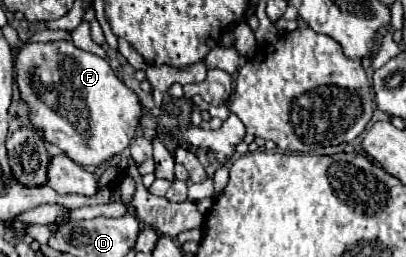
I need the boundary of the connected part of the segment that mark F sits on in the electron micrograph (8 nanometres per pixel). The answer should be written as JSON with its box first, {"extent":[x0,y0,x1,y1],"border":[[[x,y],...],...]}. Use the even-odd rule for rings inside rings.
{"extent":[18,42,142,166],"border":[[[28,42],[18,58],[18,88],[30,108],[30,124],[44,130],[50,144],[56,144],[80,166],[102,166],[130,146],[142,116],[140,98],[126,88],[110,64],[90,52],[78,50],[72,42]]]}

